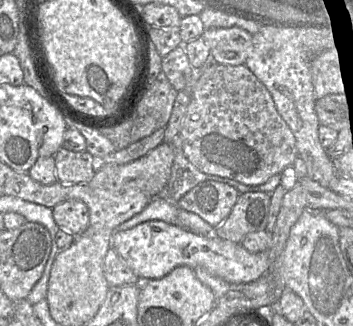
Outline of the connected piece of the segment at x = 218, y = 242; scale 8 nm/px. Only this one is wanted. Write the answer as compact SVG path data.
M159 220L146 221L124 231L114 231L112 247L142 281L160 279L176 267L186 265L193 269L202 267L211 274L230 283L250 283L262 277L270 270L272 264L271 251L251 253L239 243L219 237L206 237L182 228L177 224L169 224Z

